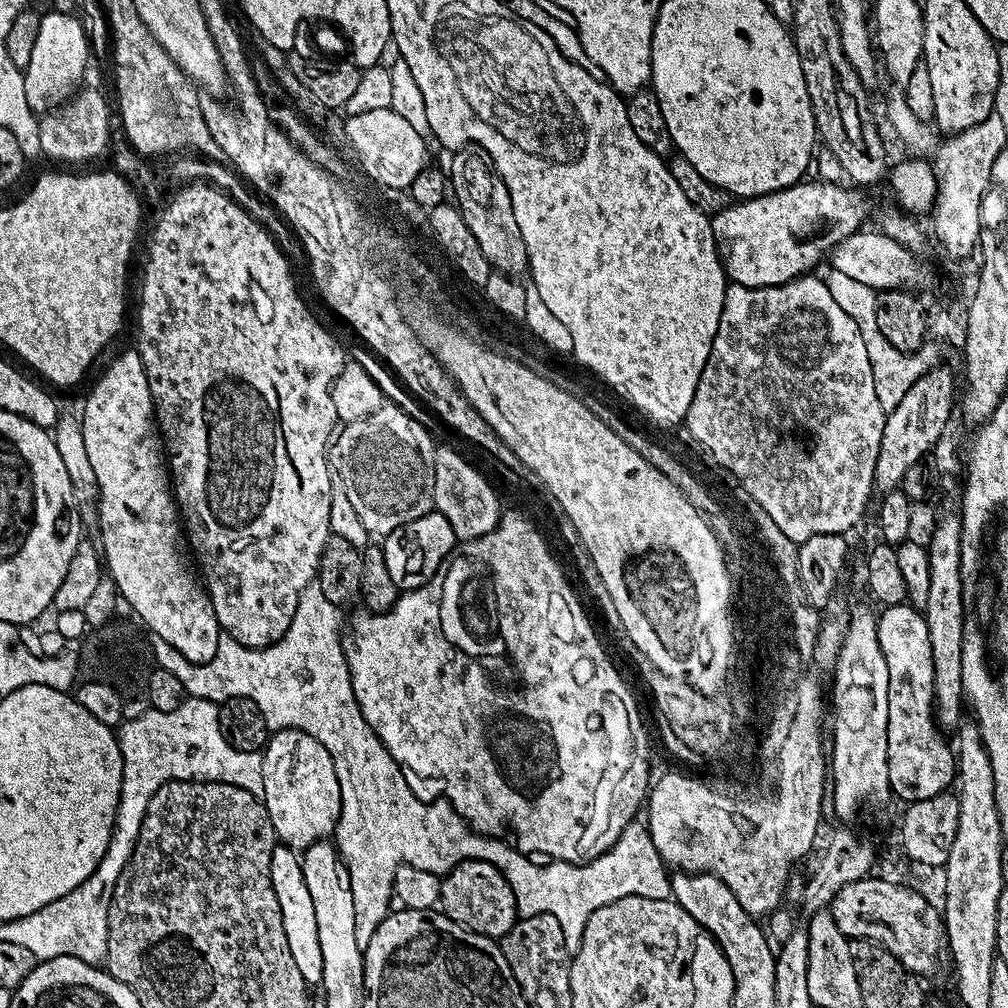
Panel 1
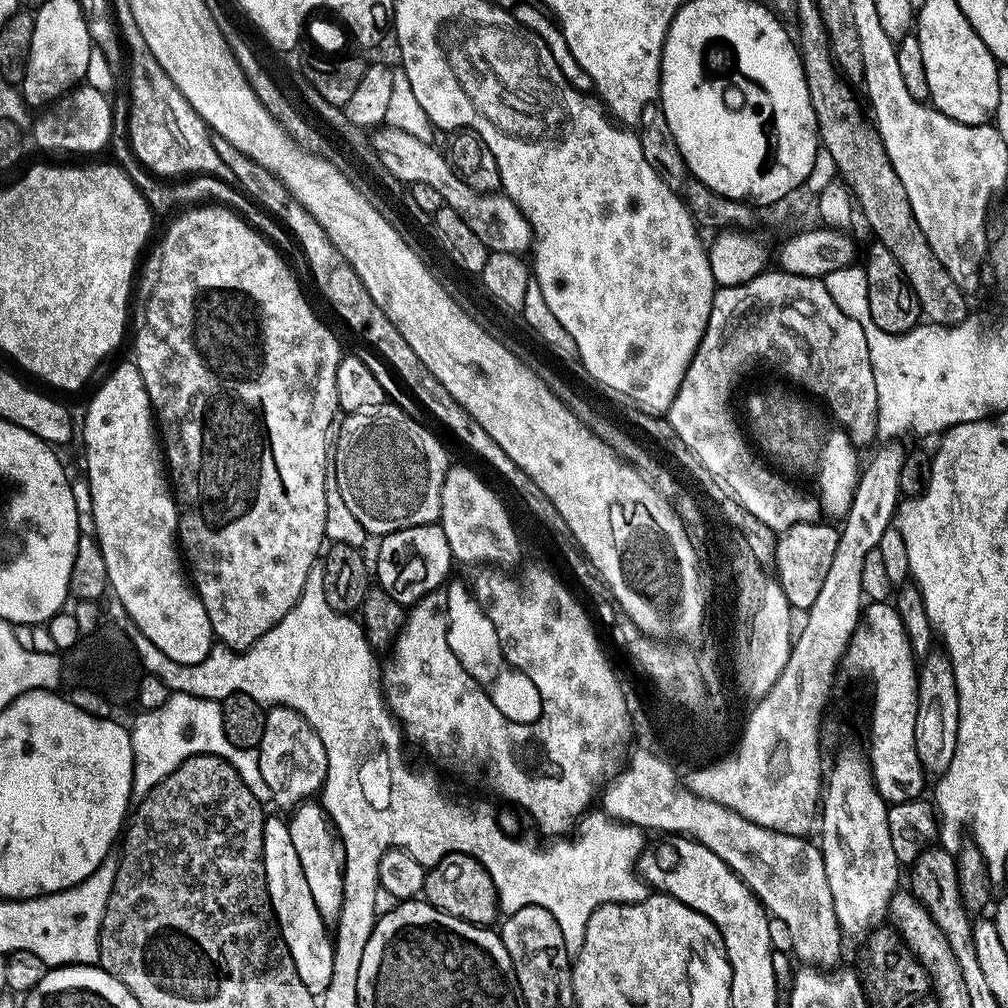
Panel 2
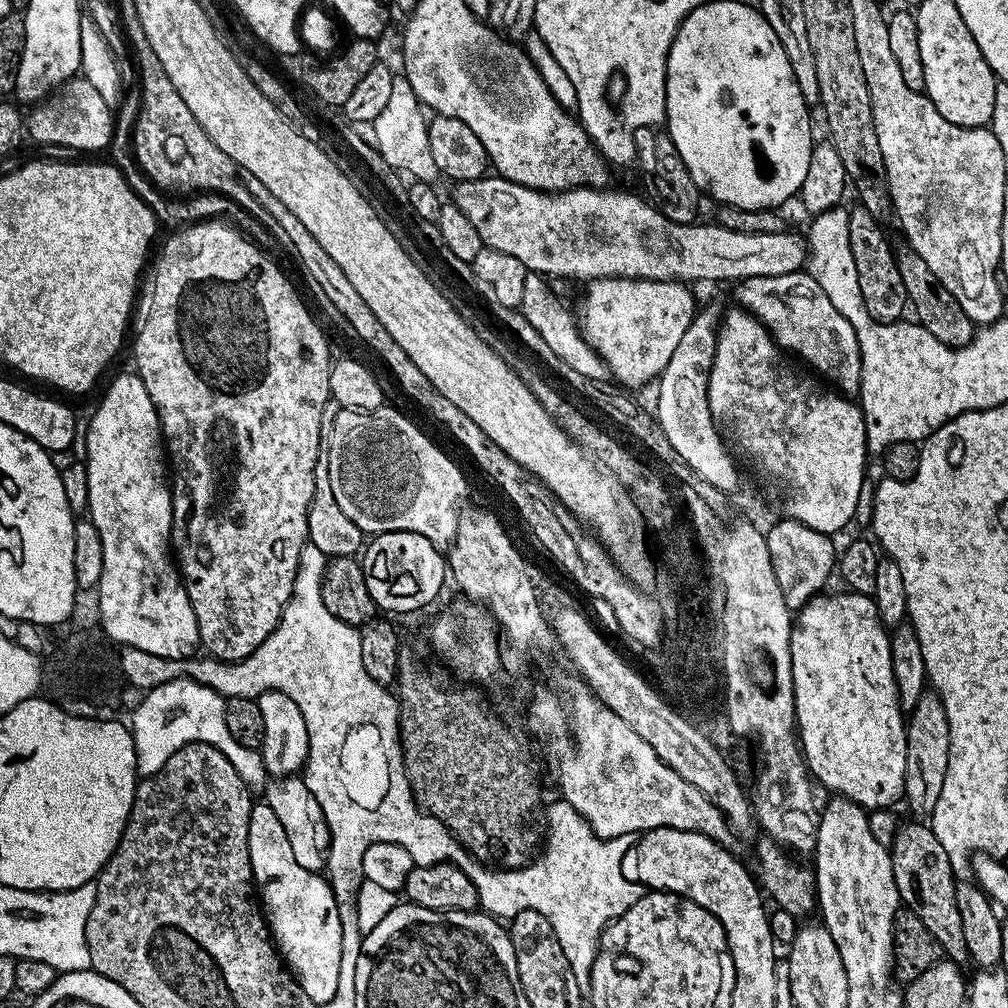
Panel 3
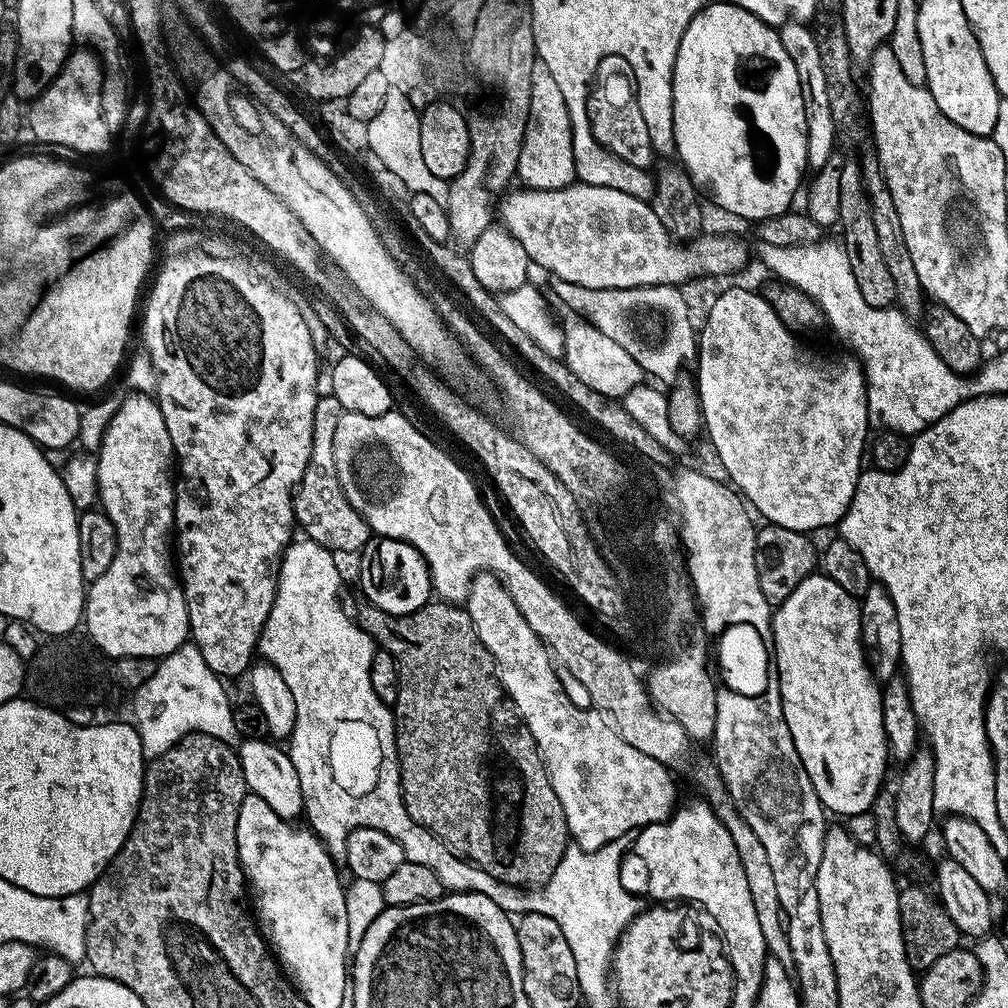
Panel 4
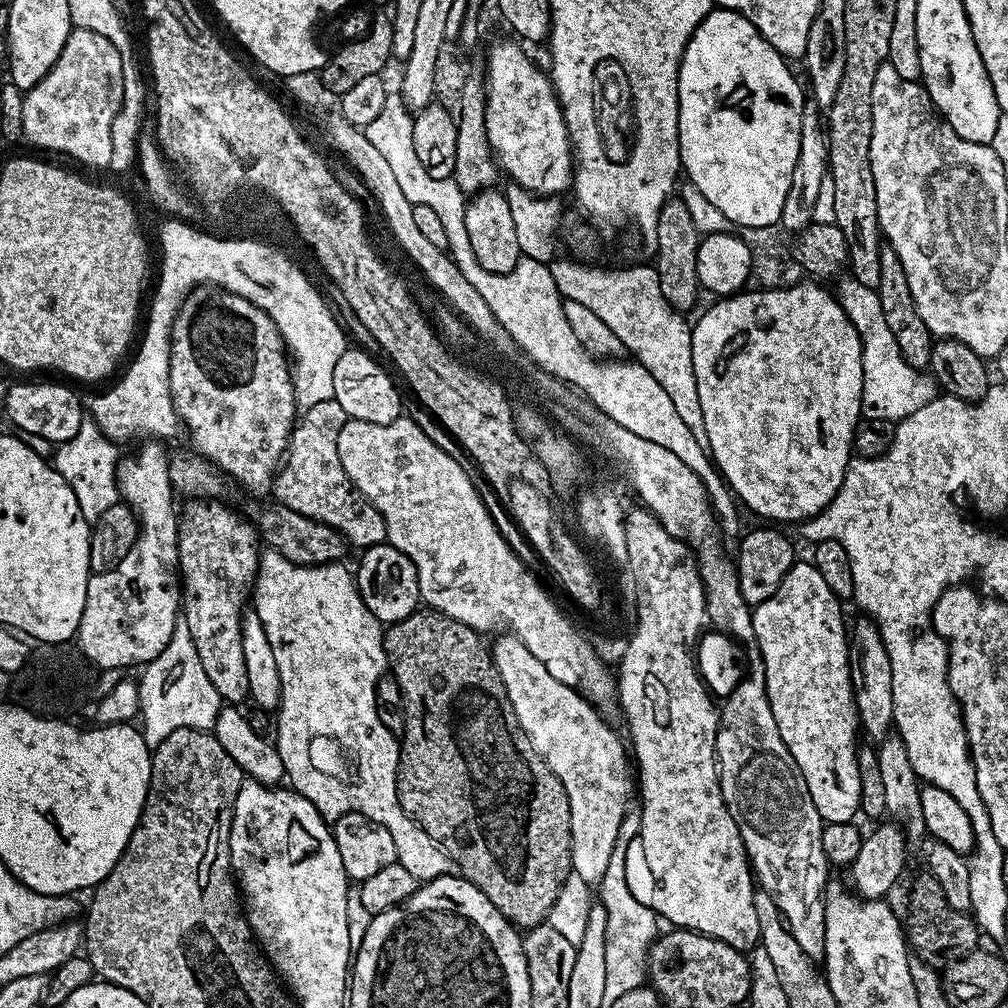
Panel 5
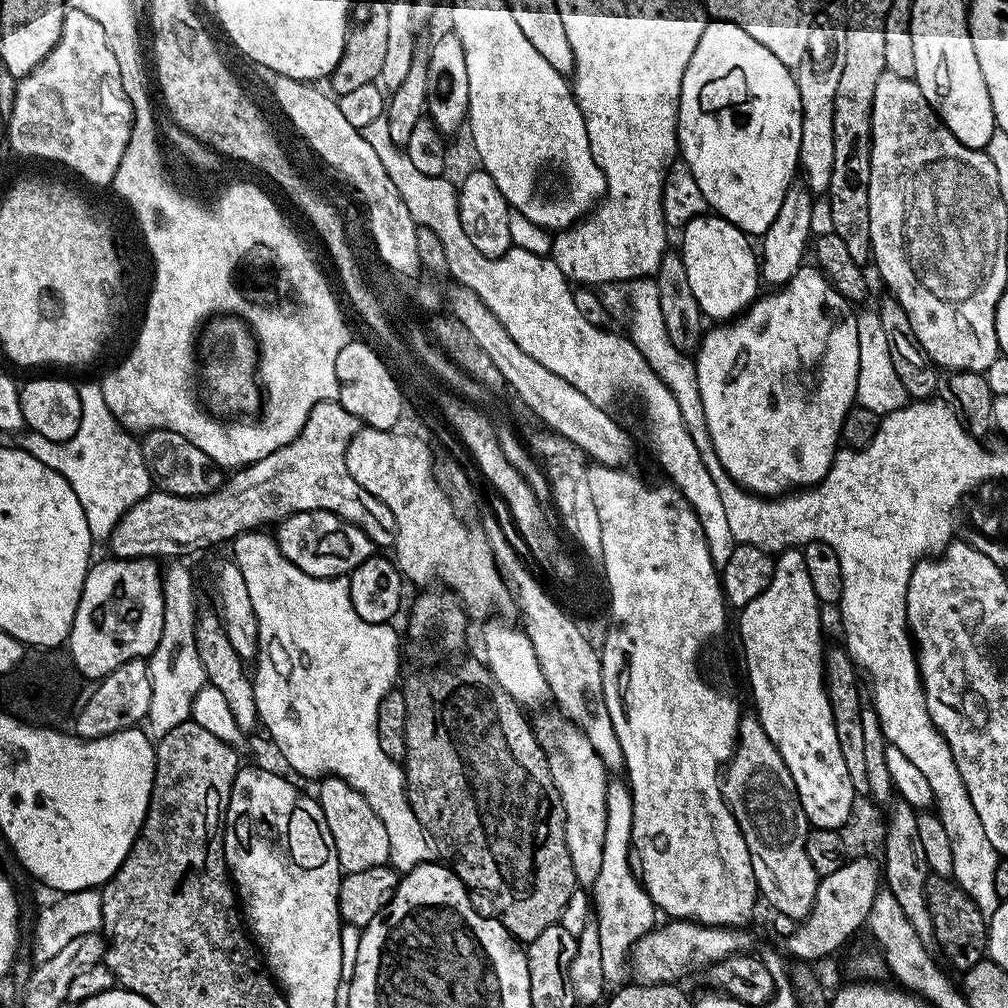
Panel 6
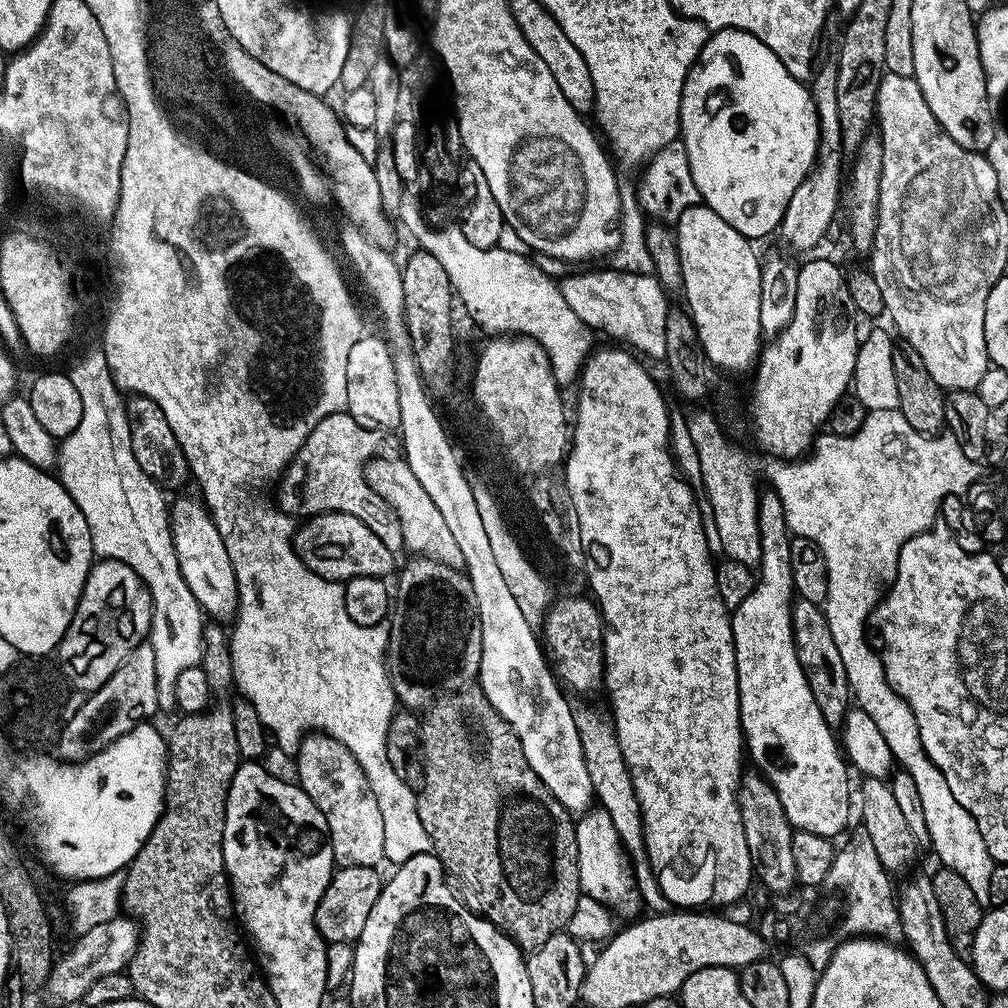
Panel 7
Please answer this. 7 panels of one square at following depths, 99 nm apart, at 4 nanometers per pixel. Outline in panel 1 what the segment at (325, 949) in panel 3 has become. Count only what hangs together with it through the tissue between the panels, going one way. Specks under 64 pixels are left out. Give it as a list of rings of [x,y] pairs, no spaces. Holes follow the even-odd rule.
[[[278,846],[272,851],[272,885],[282,910],[282,926],[286,926],[286,942],[290,942],[290,955],[302,978],[308,985],[320,984],[322,978],[322,950],[318,946],[318,922],[314,919],[314,902],[310,902],[310,890],[306,890],[306,878],[302,878],[300,856],[293,849]]]

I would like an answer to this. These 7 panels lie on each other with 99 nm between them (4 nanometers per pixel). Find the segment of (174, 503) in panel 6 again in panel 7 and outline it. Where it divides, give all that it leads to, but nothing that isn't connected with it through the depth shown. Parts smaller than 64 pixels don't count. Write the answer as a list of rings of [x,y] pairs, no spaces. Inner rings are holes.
[[[347,410],[322,418],[278,481],[280,511],[293,518],[311,518],[322,512],[350,514],[358,522],[366,522],[393,554],[399,553],[404,548],[402,522],[386,498],[377,494],[364,476],[369,460],[381,451],[384,436],[383,431],[362,426]]]

